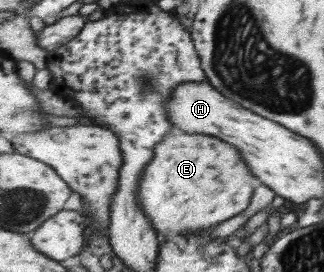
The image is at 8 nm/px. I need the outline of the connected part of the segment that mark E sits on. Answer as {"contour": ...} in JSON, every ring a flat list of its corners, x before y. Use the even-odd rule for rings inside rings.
{"contour":[[180,133,174,137,165,138,155,149,152,165,144,169,144,181,140,181,140,206,143,212,150,217,152,225,160,235,162,242,172,238,190,236,198,232,208,232,210,227,224,223,238,213,248,209,254,195,254,174,250,173,248,165,240,157,238,149,218,141,210,135,188,135]]}

